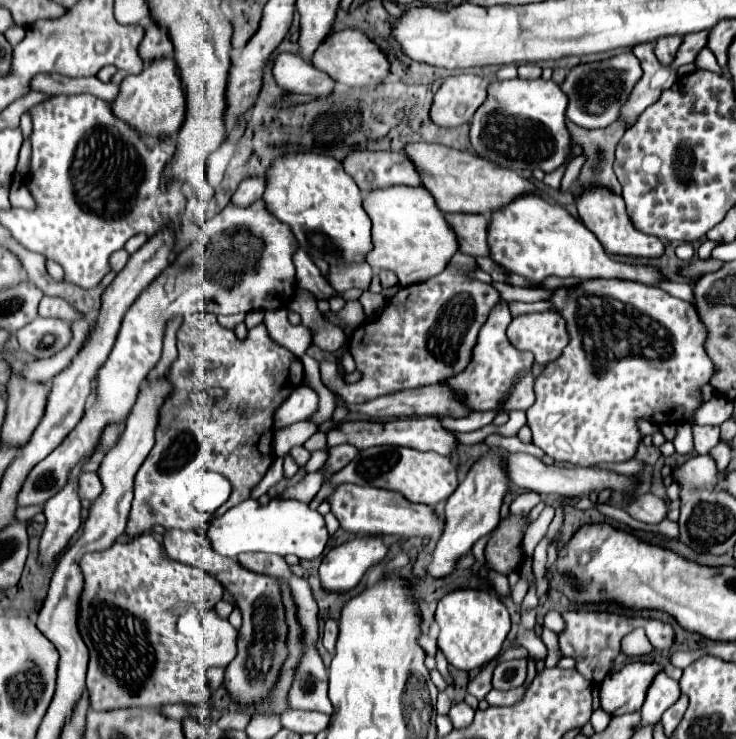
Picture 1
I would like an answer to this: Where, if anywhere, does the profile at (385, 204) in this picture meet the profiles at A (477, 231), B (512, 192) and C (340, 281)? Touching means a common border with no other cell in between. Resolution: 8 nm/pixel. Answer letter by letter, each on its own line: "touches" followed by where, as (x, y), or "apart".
A: touches (454, 231)
B: touches (434, 199)
C: touches (370, 267)

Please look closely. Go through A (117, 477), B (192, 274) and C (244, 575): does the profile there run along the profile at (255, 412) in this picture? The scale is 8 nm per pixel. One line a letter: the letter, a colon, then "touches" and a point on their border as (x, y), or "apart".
A: touches (155, 429)
B: touches (200, 311)
C: touches (182, 529)

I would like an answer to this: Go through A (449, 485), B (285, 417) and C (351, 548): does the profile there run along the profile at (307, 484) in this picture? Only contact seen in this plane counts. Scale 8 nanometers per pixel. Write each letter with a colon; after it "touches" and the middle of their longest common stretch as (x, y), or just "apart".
A: touches (316, 492)
B: apart
C: apart

